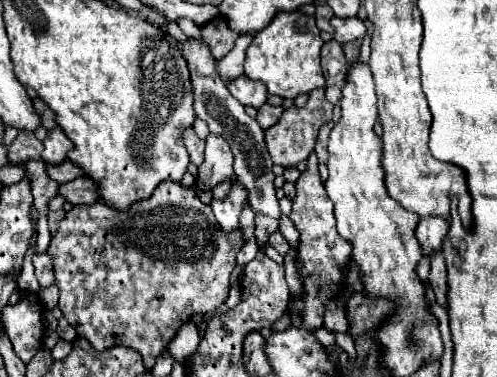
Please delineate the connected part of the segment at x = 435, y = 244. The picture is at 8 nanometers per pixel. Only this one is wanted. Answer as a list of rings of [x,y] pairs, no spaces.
[[[431,216],[431,218],[421,218],[419,220],[415,236],[417,236],[419,244],[423,246],[423,254],[425,256],[429,256],[431,252],[441,248],[447,230],[449,230],[449,222],[443,220],[443,218]]]

